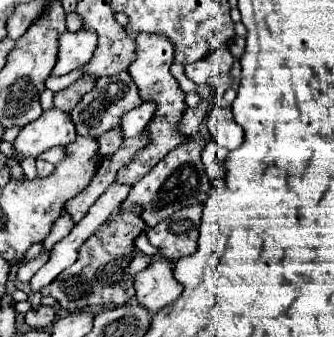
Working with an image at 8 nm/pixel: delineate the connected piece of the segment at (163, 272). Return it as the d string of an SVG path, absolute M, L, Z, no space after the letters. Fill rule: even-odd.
M158 259L156 263L148 265L142 273L138 273L134 289L138 305L148 309L150 313L158 313L164 305L174 303L182 293L182 285L174 283L170 261L162 259Z

